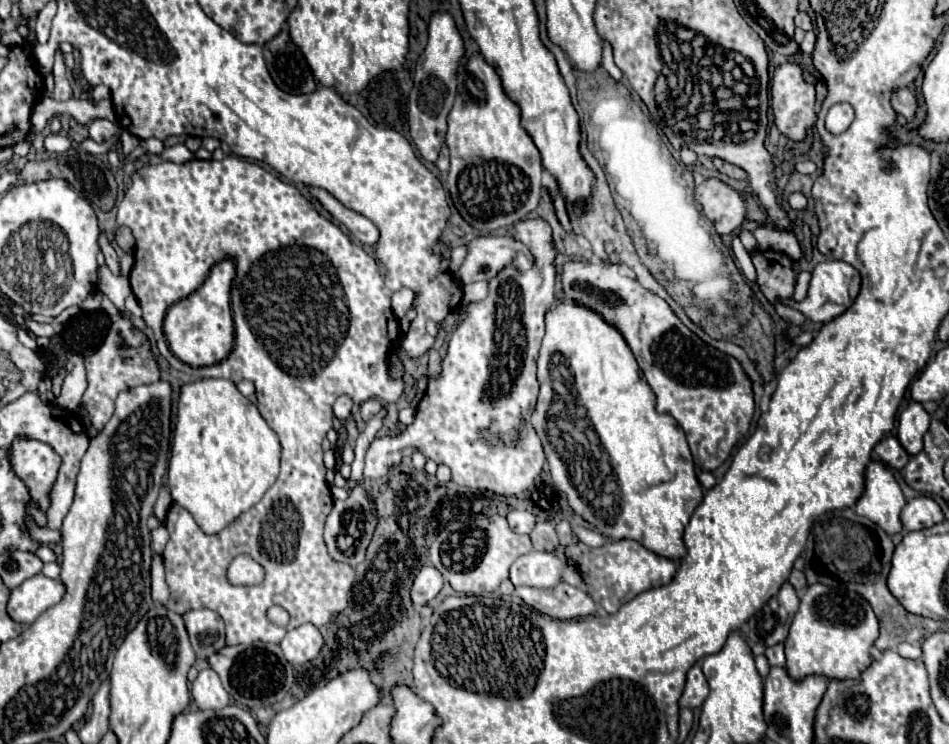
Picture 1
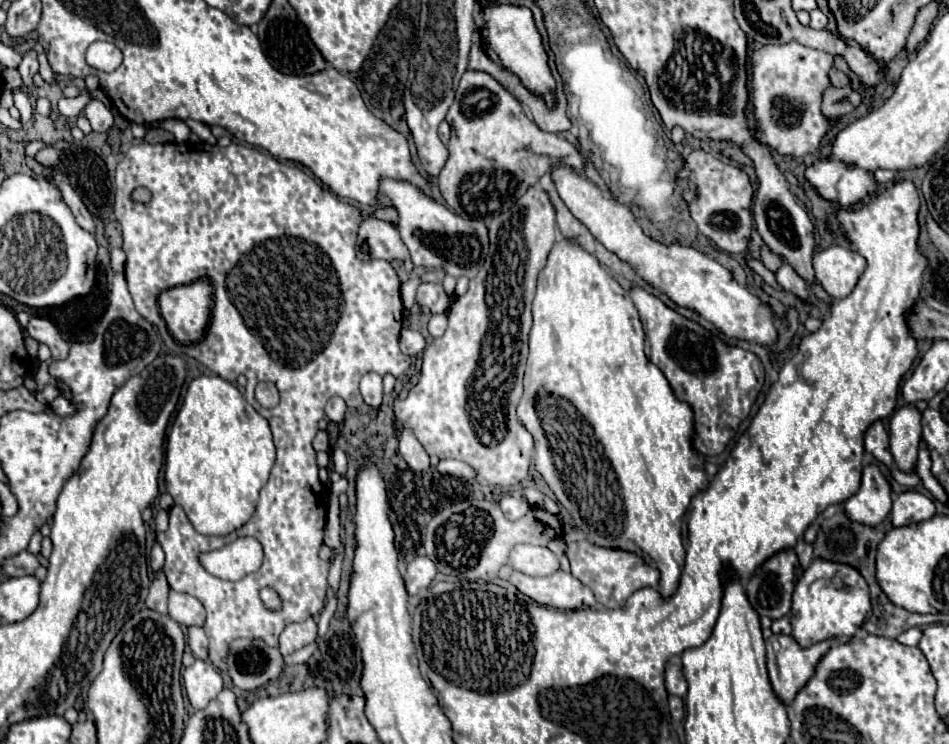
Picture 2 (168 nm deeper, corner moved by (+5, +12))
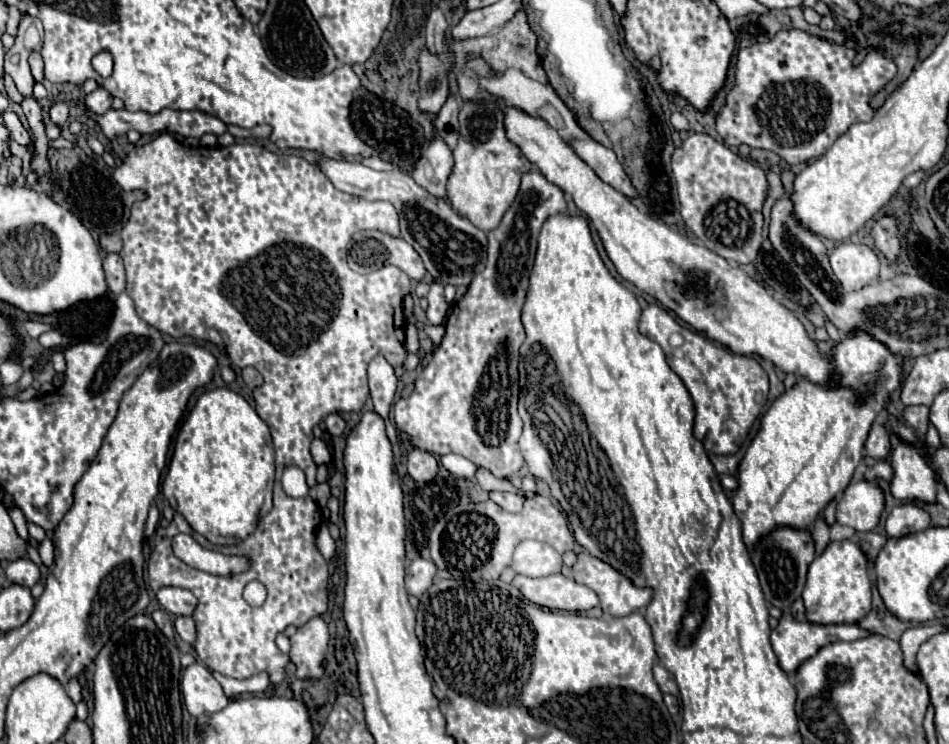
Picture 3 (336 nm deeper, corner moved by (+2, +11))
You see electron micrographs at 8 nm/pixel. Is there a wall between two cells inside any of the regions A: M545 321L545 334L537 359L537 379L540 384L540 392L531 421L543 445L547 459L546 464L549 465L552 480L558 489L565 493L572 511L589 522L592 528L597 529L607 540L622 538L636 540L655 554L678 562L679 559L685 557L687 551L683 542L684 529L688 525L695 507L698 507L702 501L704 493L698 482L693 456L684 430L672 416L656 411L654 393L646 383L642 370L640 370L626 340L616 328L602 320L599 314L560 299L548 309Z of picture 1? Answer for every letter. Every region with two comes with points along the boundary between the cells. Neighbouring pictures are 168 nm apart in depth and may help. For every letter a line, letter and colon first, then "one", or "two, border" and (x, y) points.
A: one

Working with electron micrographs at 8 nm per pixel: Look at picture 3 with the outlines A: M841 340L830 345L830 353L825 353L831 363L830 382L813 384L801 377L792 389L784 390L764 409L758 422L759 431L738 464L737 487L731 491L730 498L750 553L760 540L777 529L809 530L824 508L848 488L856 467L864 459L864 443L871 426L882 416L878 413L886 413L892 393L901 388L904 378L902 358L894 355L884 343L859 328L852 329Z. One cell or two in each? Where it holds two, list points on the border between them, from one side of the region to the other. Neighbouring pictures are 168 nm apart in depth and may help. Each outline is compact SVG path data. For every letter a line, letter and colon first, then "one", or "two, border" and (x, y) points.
A: one

